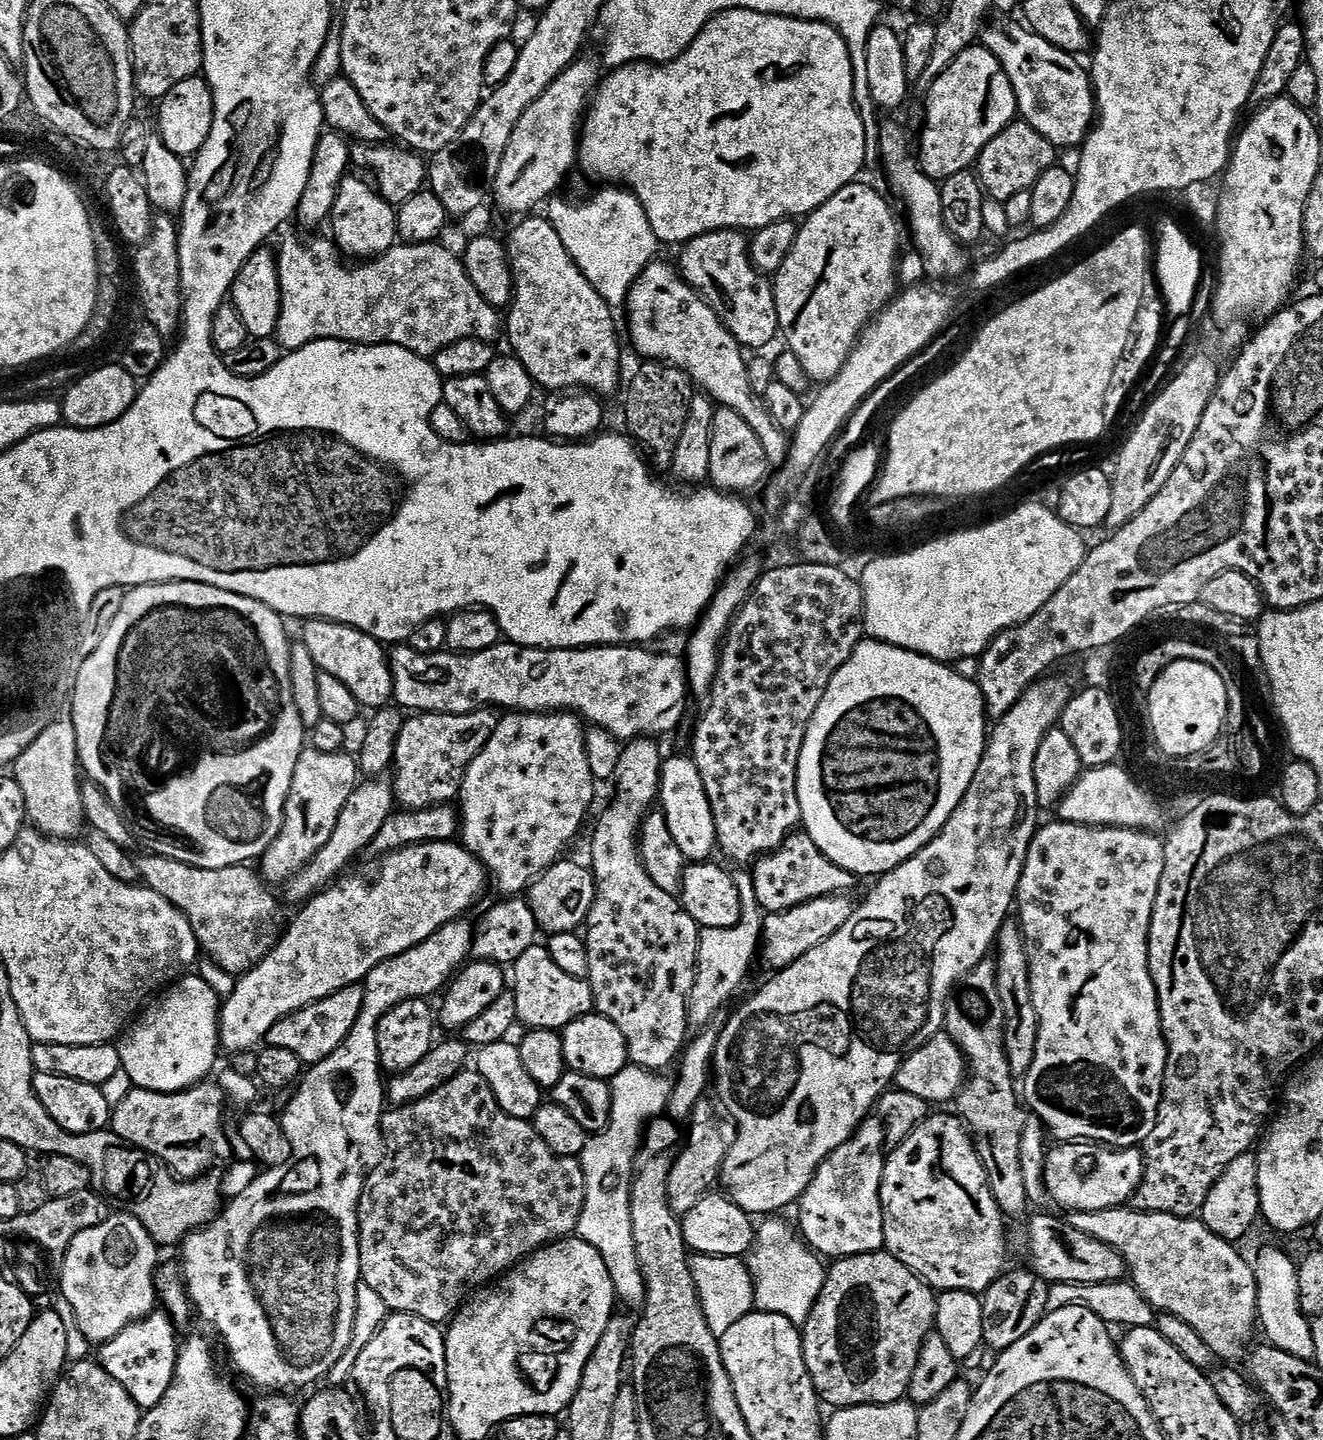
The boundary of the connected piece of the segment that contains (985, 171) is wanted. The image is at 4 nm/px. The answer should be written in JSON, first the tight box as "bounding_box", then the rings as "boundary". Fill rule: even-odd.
{"bounding_box":[974,122,1058,202],"boundary":[[[1013,122],[1006,126],[1006,130],[1002,130],[1002,134],[986,142],[982,154],[976,159],[974,171],[979,176],[985,193],[991,199],[1003,202],[1014,198],[1014,194],[1031,192],[1038,178],[1042,178],[1046,170],[1057,167],[1056,154],[1058,148],[1048,142],[1042,134],[1038,134],[1033,126]]]}

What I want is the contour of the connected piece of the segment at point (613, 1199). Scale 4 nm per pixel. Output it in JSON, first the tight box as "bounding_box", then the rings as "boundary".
{"bounding_box":[576,1066,673,1309],"boundary":[[[629,1066],[612,1077],[612,1116],[608,1127],[595,1133],[578,1157],[584,1171],[584,1209],[576,1232],[580,1239],[590,1242],[590,1246],[602,1254],[602,1262],[606,1262],[606,1270],[610,1270],[614,1282],[617,1301],[636,1309],[644,1303],[644,1279],[630,1230],[630,1186],[646,1136],[644,1123],[663,1117],[668,1099],[672,1097],[673,1081],[664,1076],[667,1075]]]}

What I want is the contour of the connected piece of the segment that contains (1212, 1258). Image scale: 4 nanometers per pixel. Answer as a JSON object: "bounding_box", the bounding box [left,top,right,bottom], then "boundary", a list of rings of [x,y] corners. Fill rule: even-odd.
{"bounding_box":[1070,1206,1257,1362],"boundary":[[[1121,1206],[1119,1208],[1107,1208],[1106,1210],[1098,1210],[1097,1212],[1072,1212],[1070,1216],[1070,1223],[1082,1230],[1086,1234],[1090,1234],[1094,1238],[1098,1238],[1102,1242],[1106,1242],[1111,1248],[1115,1248],[1119,1251],[1121,1260],[1124,1261],[1124,1266],[1127,1275],[1130,1277],[1130,1283],[1145,1296],[1152,1307],[1156,1309],[1157,1313],[1168,1313],[1170,1315],[1176,1315],[1184,1322],[1188,1323],[1198,1332],[1198,1337],[1202,1338],[1206,1346],[1212,1352],[1213,1357],[1221,1358],[1224,1362],[1232,1362],[1236,1355],[1240,1351],[1245,1351],[1244,1343],[1252,1336],[1252,1328],[1254,1332],[1254,1325],[1257,1323],[1256,1318],[1256,1279],[1254,1278],[1254,1267],[1251,1263],[1248,1264],[1240,1257],[1240,1252],[1235,1243],[1231,1240],[1223,1240],[1218,1238],[1218,1234],[1214,1234],[1208,1229],[1203,1220],[1199,1218],[1189,1218],[1187,1216],[1176,1216],[1172,1212],[1146,1212],[1143,1210],[1137,1210],[1132,1206]]]}

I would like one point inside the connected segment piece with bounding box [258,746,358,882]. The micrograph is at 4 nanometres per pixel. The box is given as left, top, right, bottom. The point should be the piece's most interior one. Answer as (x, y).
(322, 784)

